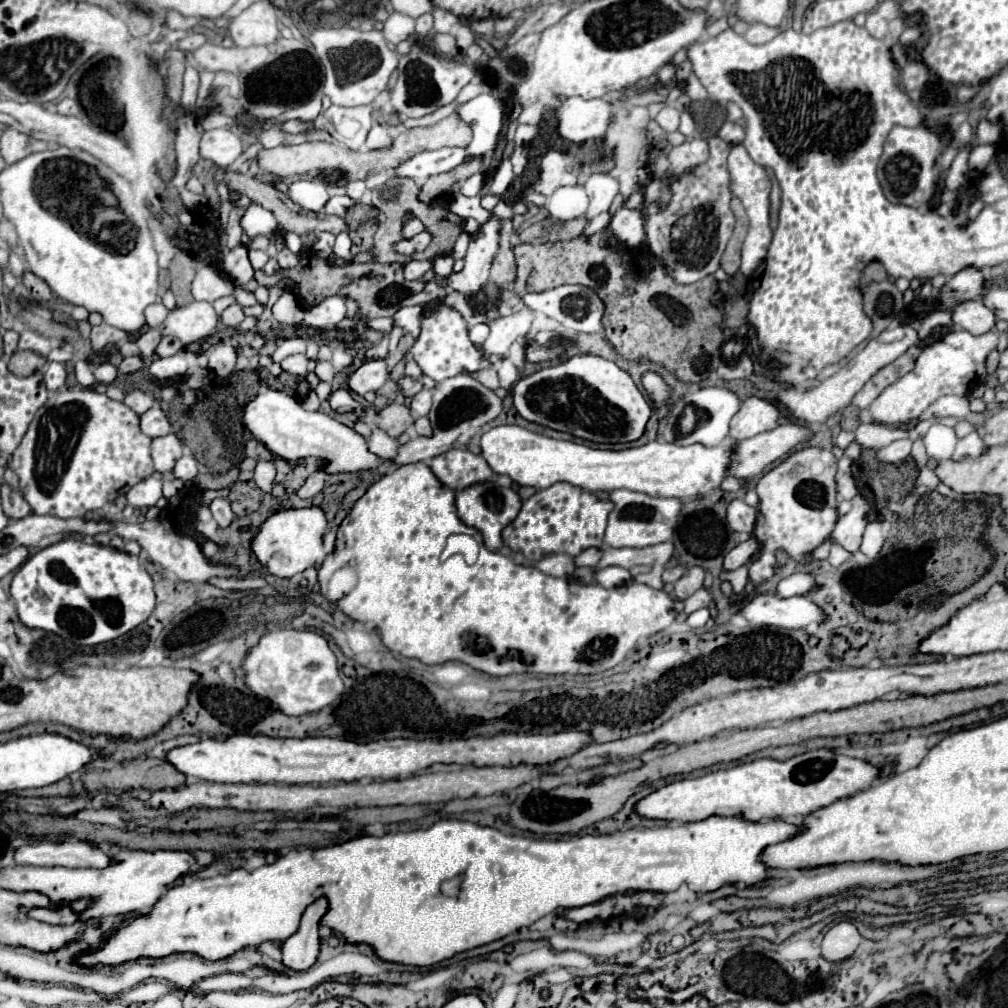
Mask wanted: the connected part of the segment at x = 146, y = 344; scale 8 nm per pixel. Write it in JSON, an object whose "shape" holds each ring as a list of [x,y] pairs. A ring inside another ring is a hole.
{"shape":[[[144,330],[144,332],[138,336],[138,340],[136,340],[136,344],[138,344],[138,348],[140,348],[140,354],[150,358],[150,356],[154,354],[154,348],[158,346],[160,338],[162,338],[162,334],[160,334],[158,330]]]}

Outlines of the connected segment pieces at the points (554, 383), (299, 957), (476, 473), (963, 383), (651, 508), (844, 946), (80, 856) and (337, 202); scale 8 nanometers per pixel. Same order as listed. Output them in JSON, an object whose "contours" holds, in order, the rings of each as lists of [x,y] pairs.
{"contours":[[[[590,352],[576,354],[576,356],[562,360],[554,366],[540,368],[540,370],[532,372],[530,376],[522,376],[512,386],[512,402],[514,402],[516,412],[524,420],[536,422],[544,428],[552,428],[556,432],[568,432],[574,438],[582,438],[582,440],[588,440],[594,444],[634,442],[634,440],[644,436],[646,424],[652,416],[652,404],[638,390],[638,386],[630,378],[630,374],[624,368],[620,368],[616,362],[606,360],[602,356],[596,356],[596,354],[590,354]]],[[[320,896],[304,910],[298,932],[282,942],[282,964],[286,968],[302,972],[318,960],[322,946],[318,928],[324,912],[328,912],[328,898]]],[[[448,450],[440,456],[434,456],[428,466],[434,476],[452,490],[462,490],[470,484],[484,482],[492,478],[492,468],[482,456],[472,454],[470,450]]],[[[960,330],[960,332],[948,332],[938,342],[926,346],[916,360],[914,370],[908,372],[906,376],[902,376],[896,384],[888,386],[870,404],[870,414],[872,414],[874,422],[886,424],[886,426],[900,426],[912,418],[918,418],[940,396],[970,394],[972,388],[978,386],[978,380],[984,376],[986,356],[992,350],[996,350],[996,344],[998,344],[998,336],[994,334],[994,330],[990,330],[982,336],[972,336],[970,332]]],[[[612,490],[610,500],[614,502],[614,510],[608,518],[608,528],[604,536],[604,544],[612,548],[644,548],[652,544],[660,544],[672,538],[674,526],[678,522],[682,502],[676,498],[654,498],[642,492],[632,490]]],[[[838,922],[822,940],[822,956],[826,960],[844,960],[854,954],[858,944],[862,942],[860,932],[852,922]]],[[[68,838],[64,842],[28,842],[16,848],[14,862],[18,866],[68,866],[68,868],[106,868],[110,866],[112,854],[100,846]]],[[[340,194],[340,196],[334,196],[328,200],[326,204],[326,214],[334,214],[334,216],[346,216],[346,210],[352,206],[352,198],[346,196],[346,194]]]]}

